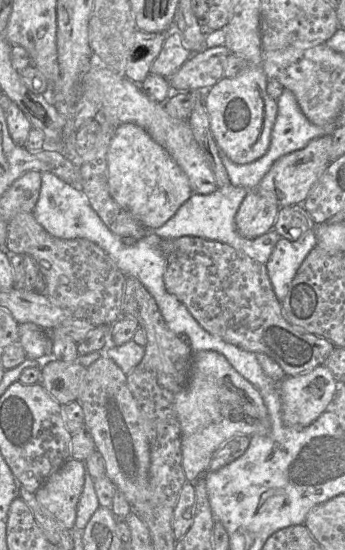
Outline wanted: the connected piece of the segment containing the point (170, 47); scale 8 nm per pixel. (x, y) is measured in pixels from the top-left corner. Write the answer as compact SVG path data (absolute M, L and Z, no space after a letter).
M178 31L168 33L162 50L151 66L151 73L165 78L172 76L191 56Z

